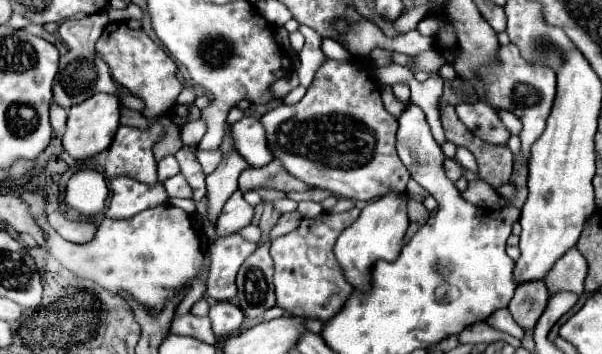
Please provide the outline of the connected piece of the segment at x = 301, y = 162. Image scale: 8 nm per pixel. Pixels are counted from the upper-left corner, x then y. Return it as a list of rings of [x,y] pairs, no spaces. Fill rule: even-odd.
[[[326,59],[322,67],[316,71],[312,85],[308,87],[306,95],[296,105],[278,105],[278,109],[270,109],[266,115],[260,117],[260,123],[266,129],[268,147],[274,153],[284,169],[312,187],[322,187],[332,191],[334,195],[370,201],[390,191],[404,191],[410,179],[408,169],[400,161],[396,153],[396,131],[398,121],[384,109],[380,99],[380,87],[374,83],[374,75],[370,69],[370,61],[366,59],[350,59],[350,61],[336,61]]]

